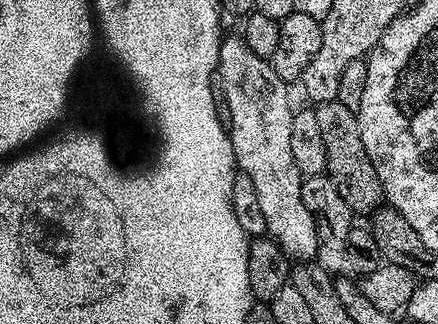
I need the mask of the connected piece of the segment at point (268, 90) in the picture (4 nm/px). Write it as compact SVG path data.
M236 35L236 37L228 38L225 36L223 40L221 40L220 60L218 62L218 89L222 94L223 104L224 101L228 104L228 113L226 109L227 131L228 137L232 140L232 146L234 147L236 164L239 172L250 175L250 180L254 182L254 191L258 194L258 203L262 207L262 215L266 215L266 227L268 228L267 236L275 240L278 247L280 247L285 255L293 262L313 260L313 258L317 256L316 252L321 252L322 246L318 239L318 235L316 234L316 224L314 223L314 219L310 215L310 211L306 211L306 203L302 203L302 178L298 171L298 163L294 163L294 154L290 152L290 123L292 122L294 109L293 106L288 106L289 86L274 72L274 70L272 70L271 60L254 55L254 51L250 51L250 47L246 47L243 36Z

